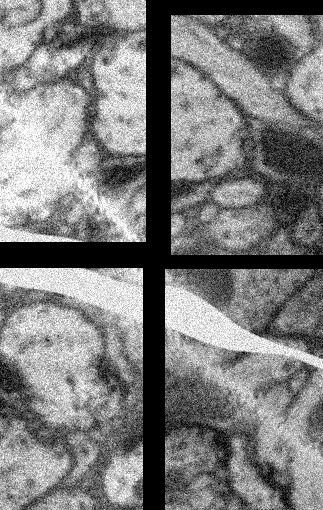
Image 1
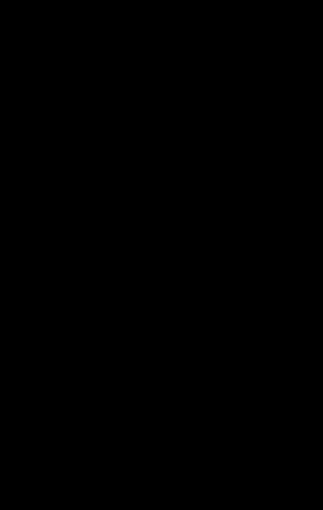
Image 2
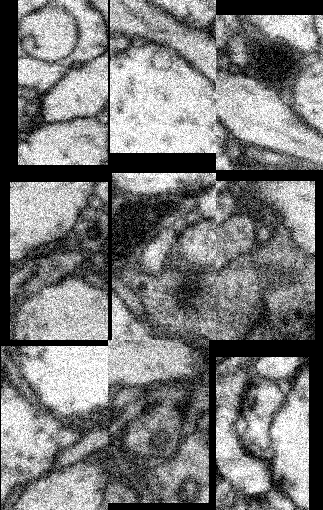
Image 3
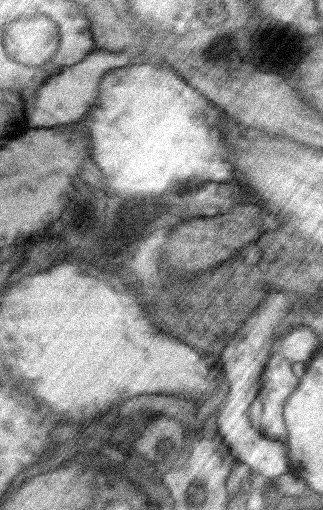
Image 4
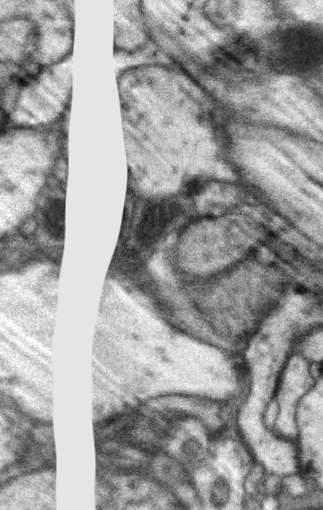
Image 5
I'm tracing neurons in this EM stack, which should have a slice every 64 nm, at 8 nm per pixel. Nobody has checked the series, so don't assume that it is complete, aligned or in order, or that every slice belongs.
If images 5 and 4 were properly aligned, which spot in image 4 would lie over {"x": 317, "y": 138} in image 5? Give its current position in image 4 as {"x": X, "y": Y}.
{"x": 304, "y": 138}

